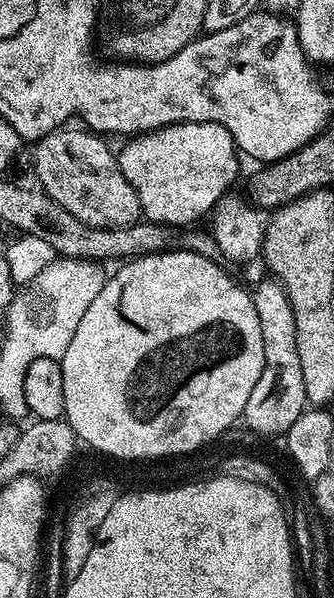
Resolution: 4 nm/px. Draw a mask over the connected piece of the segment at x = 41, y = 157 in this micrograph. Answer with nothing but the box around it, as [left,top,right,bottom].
[34,128,139,227]

